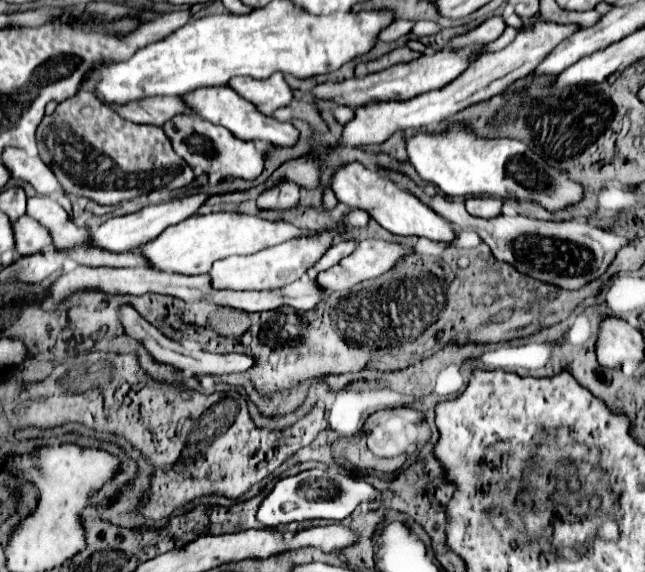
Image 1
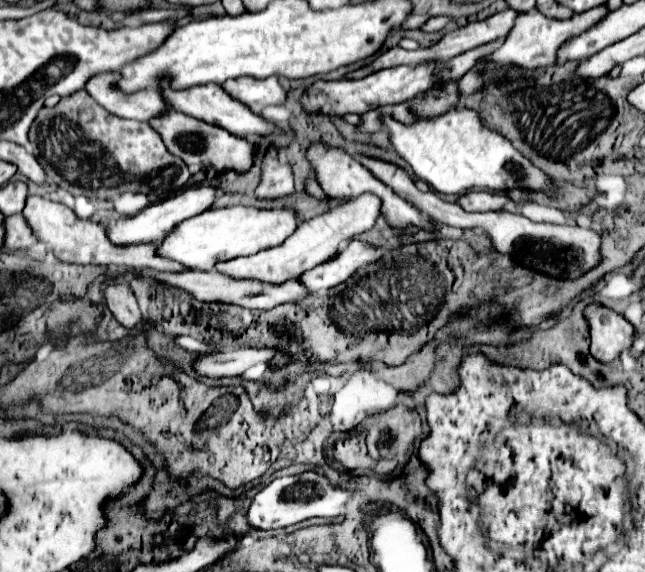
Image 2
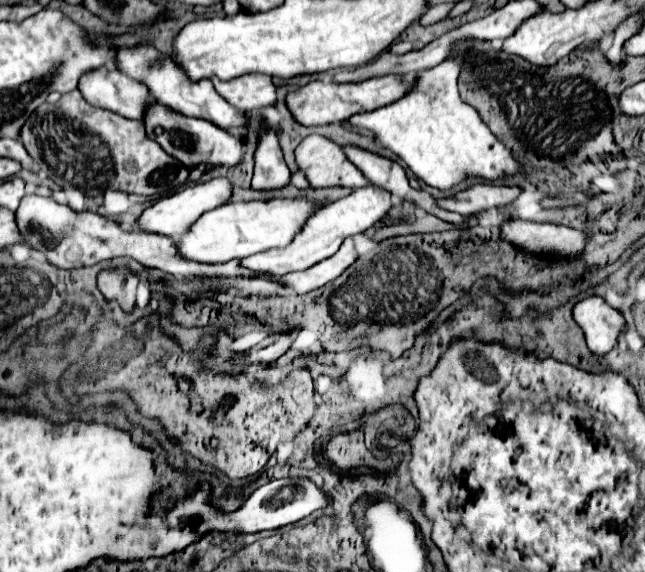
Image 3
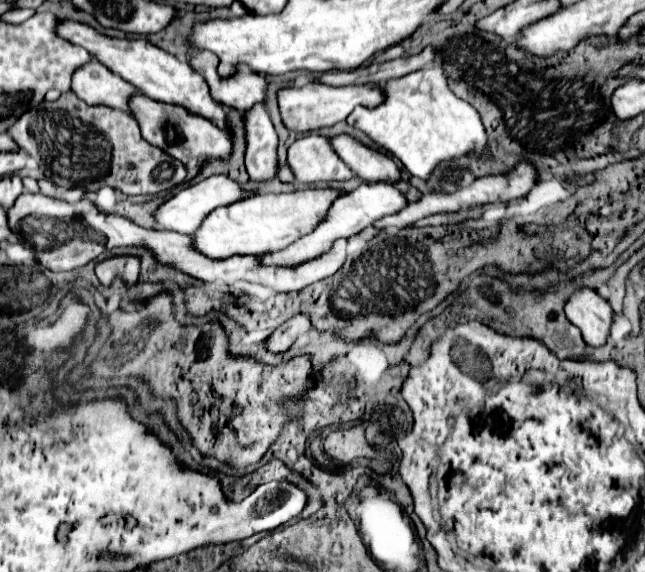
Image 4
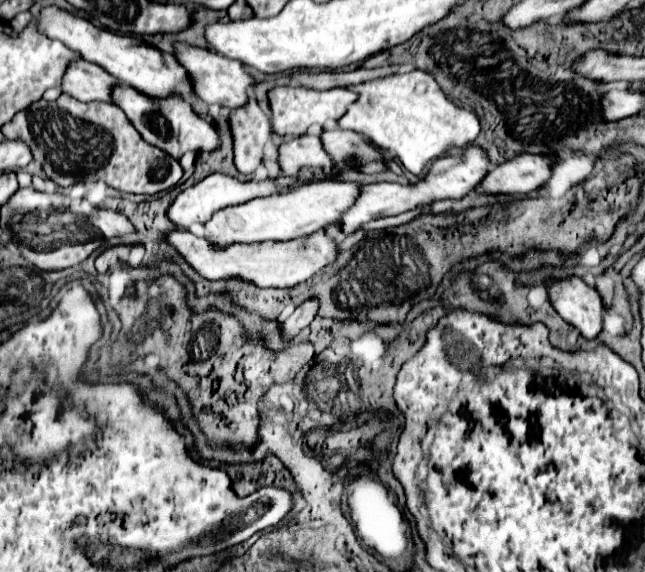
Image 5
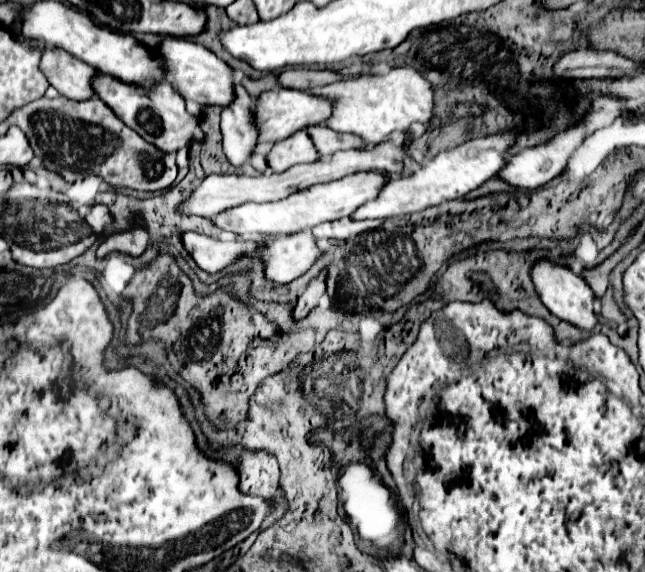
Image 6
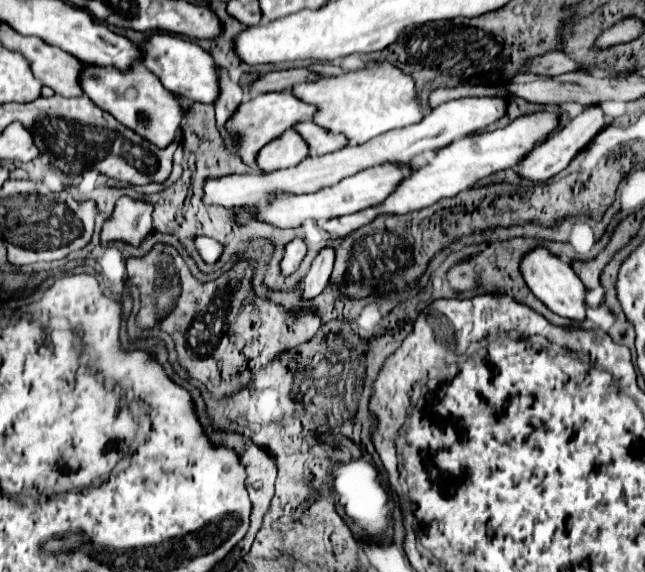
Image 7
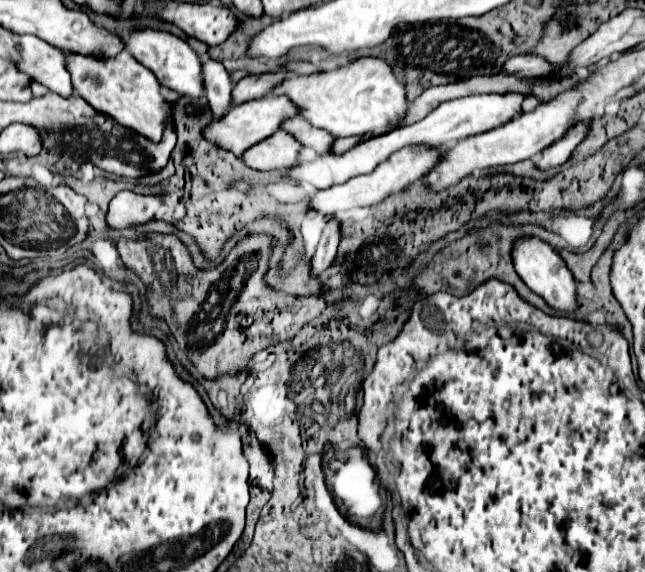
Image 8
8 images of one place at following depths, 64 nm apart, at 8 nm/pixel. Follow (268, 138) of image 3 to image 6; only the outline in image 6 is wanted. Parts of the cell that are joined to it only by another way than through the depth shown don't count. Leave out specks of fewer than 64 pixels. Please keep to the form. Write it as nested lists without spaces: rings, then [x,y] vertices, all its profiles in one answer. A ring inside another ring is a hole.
[[[236,84],[236,100],[232,100],[232,104],[224,106],[220,112],[224,154],[234,166],[248,162],[256,146],[258,132],[252,118],[252,104],[254,100],[246,88],[242,84]]]

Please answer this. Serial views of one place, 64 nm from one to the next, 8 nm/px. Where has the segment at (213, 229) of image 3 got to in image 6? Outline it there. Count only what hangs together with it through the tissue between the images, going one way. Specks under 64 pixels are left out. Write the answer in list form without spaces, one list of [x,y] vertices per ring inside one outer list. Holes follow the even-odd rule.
[[[360,172],[360,174],[350,174],[342,180],[334,180],[328,184],[316,184],[308,190],[290,194],[284,200],[276,202],[266,202],[266,204],[242,204],[230,210],[224,210],[216,214],[214,222],[222,230],[236,232],[244,238],[252,234],[268,234],[268,236],[286,236],[286,234],[296,234],[306,228],[314,228],[320,222],[330,222],[338,220],[344,216],[350,216],[360,204],[366,204],[368,200],[376,198],[376,192],[380,192],[380,184],[386,184],[390,178],[380,174],[380,172]]]

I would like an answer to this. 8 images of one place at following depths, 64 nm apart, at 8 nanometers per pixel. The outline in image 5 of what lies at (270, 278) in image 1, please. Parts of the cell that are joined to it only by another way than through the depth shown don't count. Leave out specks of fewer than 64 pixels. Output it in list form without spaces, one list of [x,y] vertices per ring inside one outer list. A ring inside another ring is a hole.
[[[468,144],[468,148],[464,148],[464,154],[460,156],[440,156],[440,160],[436,160],[426,172],[426,176],[418,178],[416,184],[398,184],[398,182],[368,184],[362,188],[362,194],[356,200],[356,204],[342,214],[340,218],[342,230],[346,234],[352,234],[358,226],[370,220],[376,220],[376,218],[398,216],[402,212],[410,212],[410,210],[416,210],[418,206],[432,204],[432,202],[446,200],[446,198],[460,200],[466,194],[470,194],[476,188],[476,184],[480,184],[480,180],[484,180],[488,170],[490,170],[488,152],[476,144]]]

